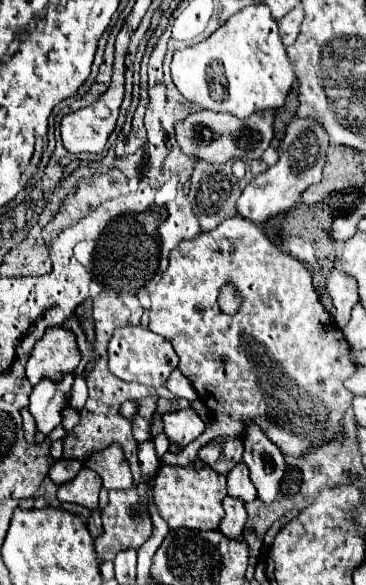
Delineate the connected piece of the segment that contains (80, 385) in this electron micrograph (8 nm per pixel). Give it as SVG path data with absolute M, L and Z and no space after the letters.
M85 373L77 375L75 377L75 383L73 383L73 401L71 401L71 407L75 409L81 409L83 403L87 401L87 381L85 381Z

